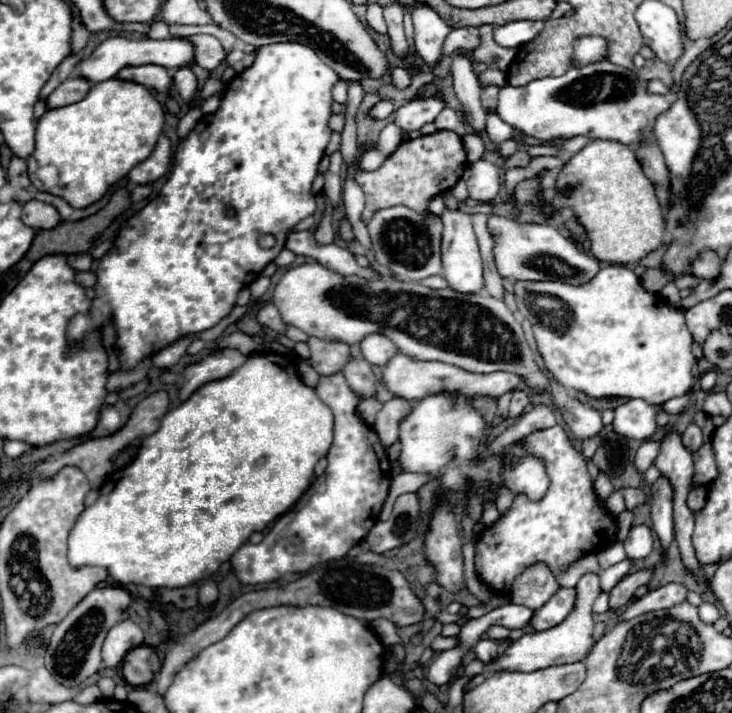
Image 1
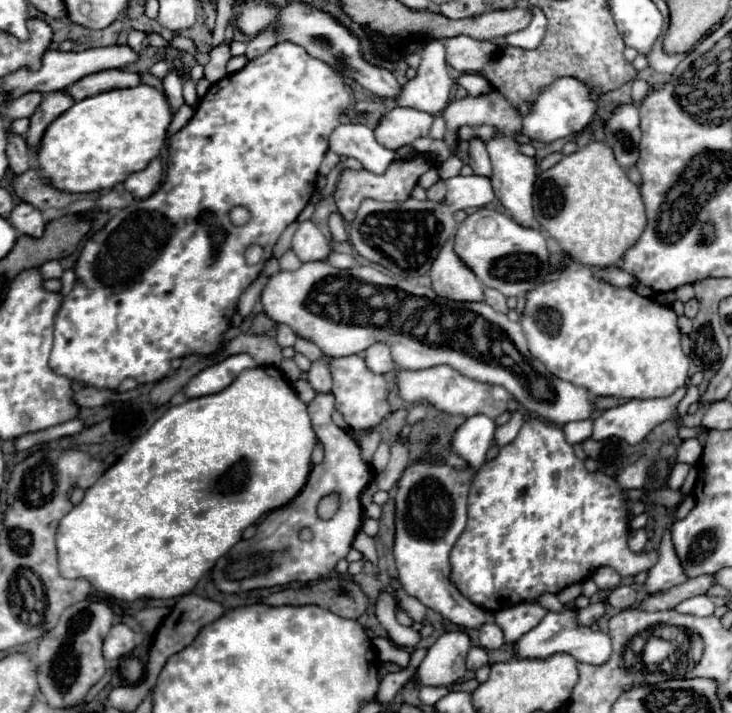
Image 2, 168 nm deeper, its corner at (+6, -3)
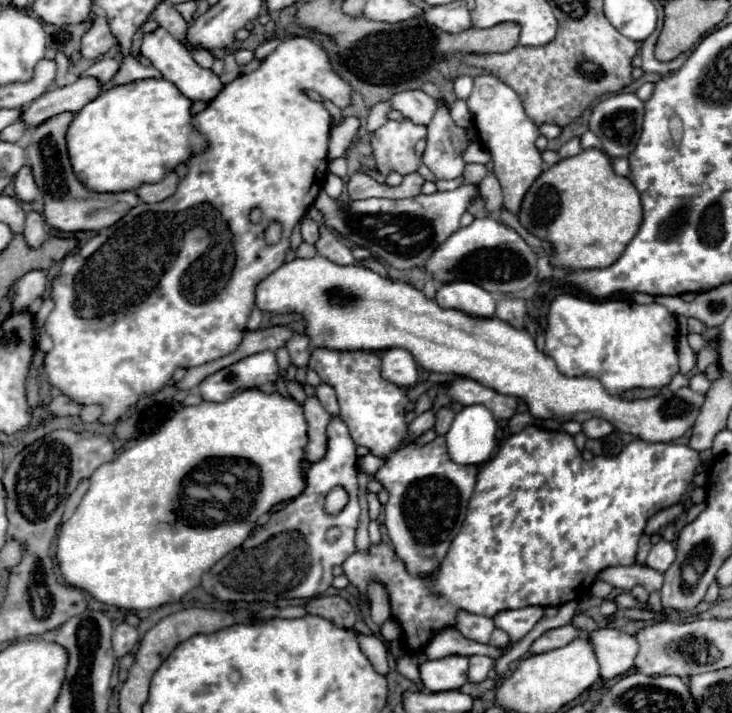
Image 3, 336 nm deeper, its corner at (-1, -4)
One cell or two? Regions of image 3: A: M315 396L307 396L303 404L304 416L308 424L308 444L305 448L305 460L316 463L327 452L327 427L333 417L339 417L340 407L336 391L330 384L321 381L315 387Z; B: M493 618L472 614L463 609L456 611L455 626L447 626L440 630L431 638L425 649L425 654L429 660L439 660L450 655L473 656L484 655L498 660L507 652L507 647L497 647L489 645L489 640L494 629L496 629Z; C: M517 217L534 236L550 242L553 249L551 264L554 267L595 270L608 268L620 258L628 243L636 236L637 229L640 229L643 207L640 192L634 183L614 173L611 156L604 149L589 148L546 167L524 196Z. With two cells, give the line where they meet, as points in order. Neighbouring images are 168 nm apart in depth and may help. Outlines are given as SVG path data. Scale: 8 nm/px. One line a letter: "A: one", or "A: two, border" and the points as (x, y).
A: two, border (316, 395), (322, 406), (333, 416)
B: two, border (455, 626), (465, 637), (478, 642), (488, 643)
C: one

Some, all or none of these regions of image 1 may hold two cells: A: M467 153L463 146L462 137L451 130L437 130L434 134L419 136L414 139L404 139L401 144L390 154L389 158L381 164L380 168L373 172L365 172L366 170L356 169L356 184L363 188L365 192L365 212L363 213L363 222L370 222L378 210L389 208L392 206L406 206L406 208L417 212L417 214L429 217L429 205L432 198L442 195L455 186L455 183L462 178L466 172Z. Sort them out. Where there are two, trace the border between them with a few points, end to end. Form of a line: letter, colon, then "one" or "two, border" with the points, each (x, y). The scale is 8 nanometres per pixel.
A: one

